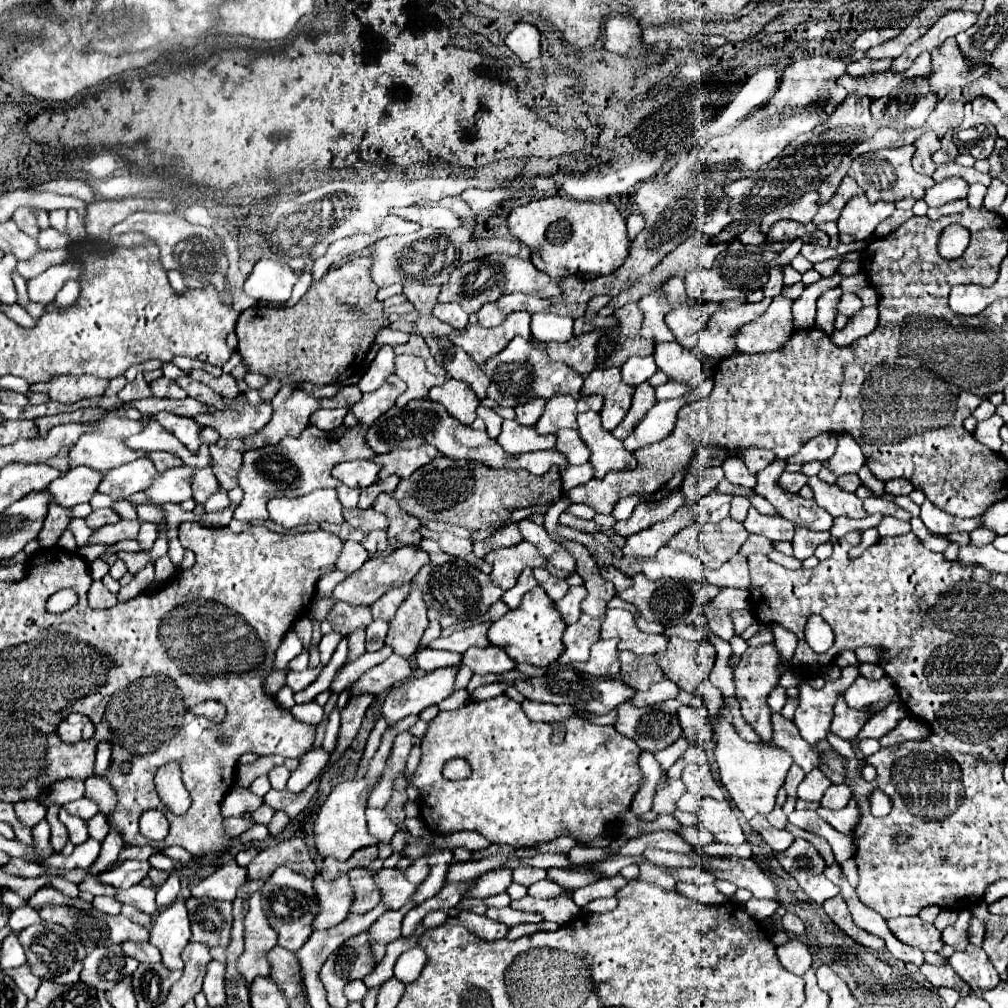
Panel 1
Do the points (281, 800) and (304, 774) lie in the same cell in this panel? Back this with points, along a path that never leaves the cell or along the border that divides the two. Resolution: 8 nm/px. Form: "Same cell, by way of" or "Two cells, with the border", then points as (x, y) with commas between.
Two cells, with the border (286, 790), (292, 791), (296, 794), (301, 793), (301, 791), (304, 791), (313, 781), (318, 780)

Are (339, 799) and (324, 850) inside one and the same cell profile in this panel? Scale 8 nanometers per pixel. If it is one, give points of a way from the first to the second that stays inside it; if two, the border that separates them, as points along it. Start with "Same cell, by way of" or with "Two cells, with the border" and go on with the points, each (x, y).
Same cell, by way of (342, 824)

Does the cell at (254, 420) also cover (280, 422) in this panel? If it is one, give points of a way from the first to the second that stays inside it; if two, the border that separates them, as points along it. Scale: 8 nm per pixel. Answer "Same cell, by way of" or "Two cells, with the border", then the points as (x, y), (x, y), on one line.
Two cells, with the border (220, 437), (224, 437), (225, 439), (243, 438), (248, 437), (249, 435), (256, 433), (257, 431), (260, 431), (271, 420), (273, 414), (272, 403)

